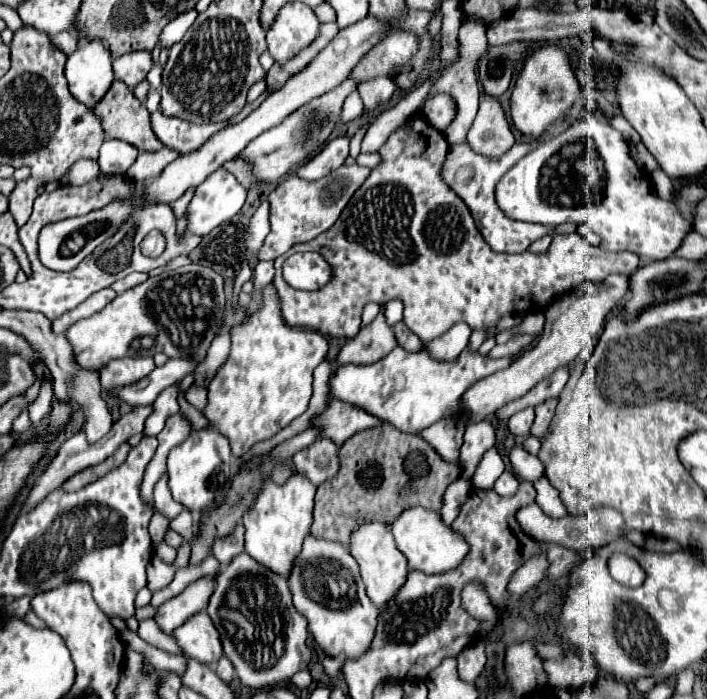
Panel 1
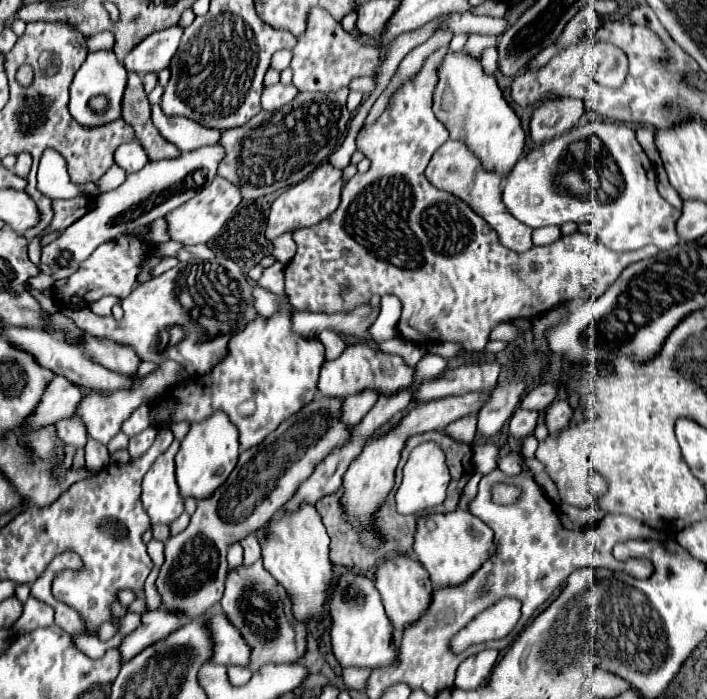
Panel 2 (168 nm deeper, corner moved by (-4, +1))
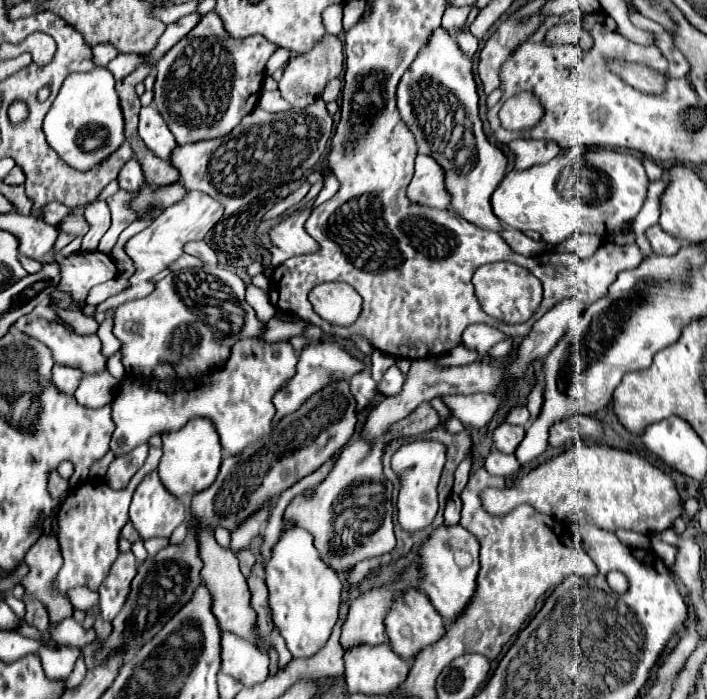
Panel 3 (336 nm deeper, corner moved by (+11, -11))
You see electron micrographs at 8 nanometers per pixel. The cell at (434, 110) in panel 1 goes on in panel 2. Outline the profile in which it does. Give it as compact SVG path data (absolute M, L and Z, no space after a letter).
M463 52L445 56L443 66L439 68L437 88L433 92L433 112L435 112L437 120L441 120L447 126L449 136L453 140L463 140L481 158L481 162L487 168L493 168L493 170L497 170L501 174L507 174L515 166L515 162L521 158L521 154L523 154L525 132L521 128L521 122L519 122L517 114L513 112L513 108L503 98L495 78L493 76L485 76L479 60L473 60L467 54L463 54Z

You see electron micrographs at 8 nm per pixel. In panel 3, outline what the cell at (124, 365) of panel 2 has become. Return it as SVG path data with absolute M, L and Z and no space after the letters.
M36 306L28 316L22 316L14 326L20 332L44 342L54 352L54 360L60 364L80 368L84 374L100 372L106 368L106 358L100 354L100 338L94 334L90 334L90 336L78 334L70 324L66 324L64 320L58 318L58 314L52 306Z

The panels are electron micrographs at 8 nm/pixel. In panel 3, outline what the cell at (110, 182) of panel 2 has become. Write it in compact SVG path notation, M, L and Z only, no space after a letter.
M96 200L84 210L84 218L90 222L88 234L82 238L82 250L96 250L100 238L110 228L110 210L104 200Z

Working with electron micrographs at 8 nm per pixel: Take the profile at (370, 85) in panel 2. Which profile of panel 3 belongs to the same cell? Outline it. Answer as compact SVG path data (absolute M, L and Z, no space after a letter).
M334 78L332 82L328 82L328 86L324 88L324 92L322 92L320 98L324 102L332 102L332 100L338 100L338 96L340 96L340 80Z

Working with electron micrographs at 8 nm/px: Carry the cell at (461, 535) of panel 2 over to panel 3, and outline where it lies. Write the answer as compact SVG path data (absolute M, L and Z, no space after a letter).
M440 526L420 546L418 556L424 572L424 582L420 586L422 592L430 598L440 616L446 618L446 622L454 622L476 592L476 576L480 570L478 540L462 526Z

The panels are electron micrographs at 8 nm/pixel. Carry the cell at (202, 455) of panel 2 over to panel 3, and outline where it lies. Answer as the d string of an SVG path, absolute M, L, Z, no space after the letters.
M196 418L172 434L162 434L164 456L158 466L158 476L164 486L176 496L186 498L208 488L220 470L220 440L216 438L216 428L206 418Z

